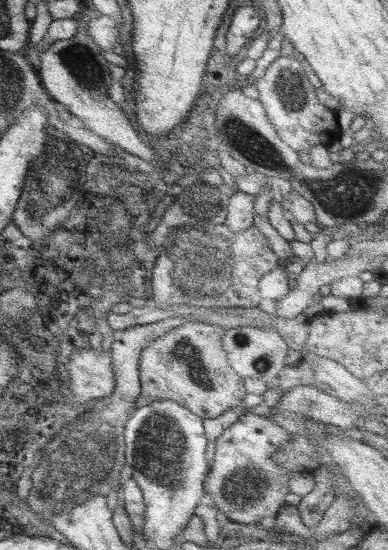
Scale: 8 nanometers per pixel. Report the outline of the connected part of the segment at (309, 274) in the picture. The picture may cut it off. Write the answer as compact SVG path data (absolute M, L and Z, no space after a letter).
M294 240L289 241L289 246L293 256L297 260L301 260L305 263L303 270L299 273L296 281L296 287L294 290L288 290L280 300L276 300L275 313L277 316L282 318L292 318L298 314L302 313L302 310L307 307L307 305L313 301L313 297L317 294L317 291L321 286L330 285L331 282L335 280L340 280L344 277L358 277L358 273L366 272L371 270L371 265L369 264L370 259L364 258L364 256L354 256L354 258L342 258L334 259L334 262L328 262L323 264L317 264L313 261L313 252L311 250L310 244L306 242L296 242Z

